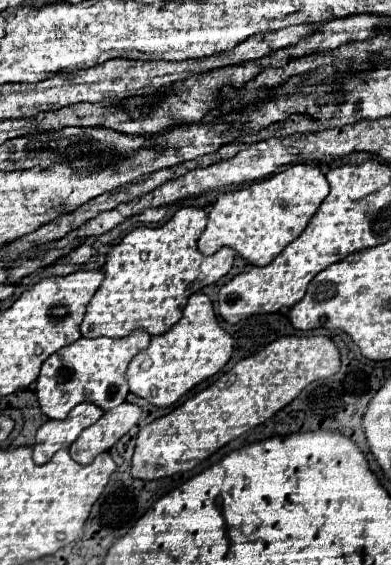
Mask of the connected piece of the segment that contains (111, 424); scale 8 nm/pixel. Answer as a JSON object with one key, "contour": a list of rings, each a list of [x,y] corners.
{"contour":[[[121,403],[115,409],[103,413],[103,417],[87,427],[79,439],[69,447],[73,461],[79,465],[89,465],[99,453],[109,451],[139,419],[141,407],[131,403]]]}

